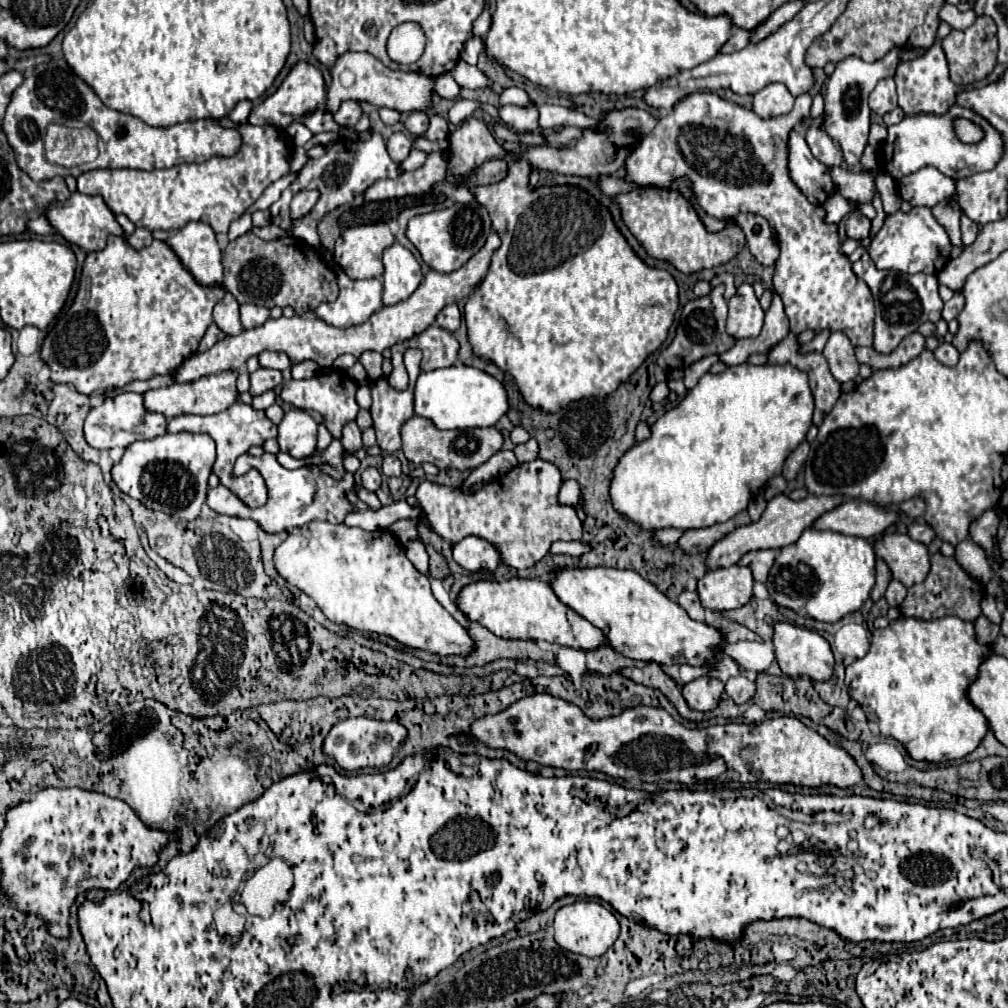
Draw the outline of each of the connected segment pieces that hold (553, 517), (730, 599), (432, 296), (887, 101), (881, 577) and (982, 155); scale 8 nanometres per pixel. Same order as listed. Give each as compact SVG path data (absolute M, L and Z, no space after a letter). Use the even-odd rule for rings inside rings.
M542 459L520 463L506 475L500 475L496 481L498 487L494 487L494 481L490 481L474 493L466 493L462 489L452 489L432 481L422 481L414 493L418 507L410 505L406 499L400 499L378 511L352 511L344 519L344 525L360 527L366 531L382 531L400 519L420 521L420 513L424 513L426 527L440 535L444 541L458 543L468 535L476 535L494 545L494 549L500 553L502 565L514 569L532 567L550 551L550 545L554 541L582 539L582 521L578 519L576 509L558 503L562 475L554 463Z
M732 565L726 569L706 571L698 581L698 595L704 607L714 611L738 609L752 599L752 571Z
M492 231L490 237L486 239L486 245L476 255L472 255L472 259L468 259L460 269L456 269L452 273L430 271L424 277L424 281L420 283L420 287L406 301L400 301L396 305L380 309L362 325L338 329L338 327L332 327L318 317L312 317L312 315L308 315L308 317L294 315L290 319L288 317L268 319L262 327L242 331L236 337L226 337L220 343L212 345L208 351L188 357L180 365L180 369L176 371L174 379L176 379L176 383L188 383L188 381L196 381L204 375L214 375L220 371L238 369L240 365L244 365L248 361L248 357L260 355L260 351L284 351L292 359L292 363L300 363L300 361L310 359L310 361L316 361L324 369L328 369L334 363L334 359L338 355L344 355L344 353L352 353L354 357L358 357L362 351L384 351L384 349L388 349L404 339L412 339L412 335L420 335L424 329L428 329L434 323L436 315L448 303L456 303L456 301L468 297L478 287L478 283L484 279L484 275L488 273L492 253L498 247L500 247L500 237Z
M882 79L878 81L876 89L870 93L870 109L878 115L884 115L898 107L896 103L896 85L894 79Z
M876 559L876 585L874 585L872 593L870 593L870 599L878 601L884 595L890 581L892 581L892 573L890 573L888 565L882 559Z
M960 105L950 107L948 113L944 113L944 115L906 115L898 125L888 127L888 137L884 139L884 143L880 147L882 167L896 181L922 167L936 167L940 173L944 173L952 179L966 179L974 173L994 169L1002 155L1004 155L1002 135L976 111L960 107ZM954 117L966 117L966 119L978 123L984 129L984 139L974 145L962 143L954 133L954 125L952 125Z

